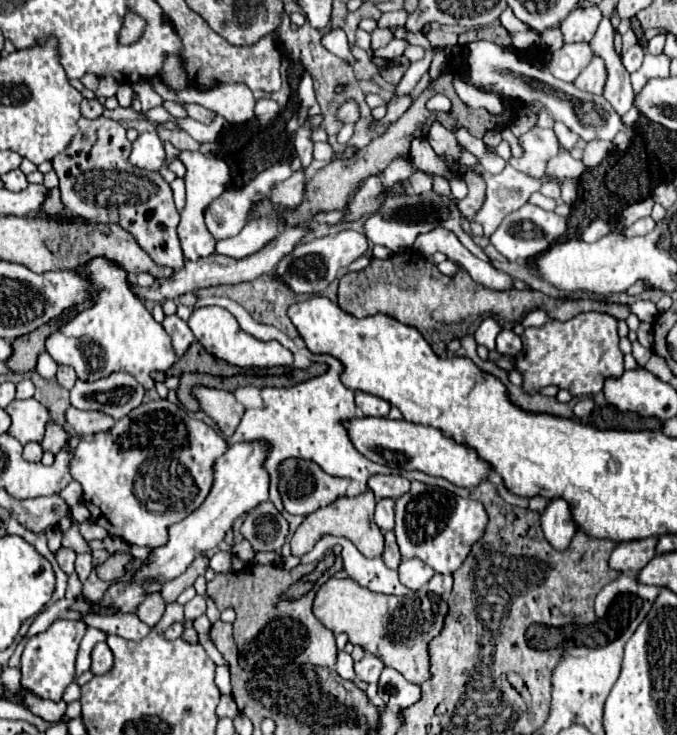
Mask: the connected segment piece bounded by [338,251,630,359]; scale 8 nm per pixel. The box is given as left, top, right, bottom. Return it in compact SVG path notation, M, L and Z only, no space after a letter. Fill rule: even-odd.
M414 251L398 253L388 261L372 259L366 269L356 273L344 273L338 287L338 305L354 317L384 313L404 325L416 327L422 333L422 337L432 345L434 353L442 359L446 357L446 347L452 339L472 335L478 329L480 321L486 317L496 319L502 329L512 329L532 309L544 309L552 319L558 321L566 321L574 315L588 311L608 313L614 315L618 321L624 321L630 315L628 307L618 303L600 303L592 299L560 303L554 297L544 295L540 291L492 291L472 281L464 269L460 269L456 277L442 275L434 263L428 263L422 255Z

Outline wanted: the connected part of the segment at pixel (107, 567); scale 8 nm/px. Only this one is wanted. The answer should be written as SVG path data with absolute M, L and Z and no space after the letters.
M114 553L108 561L104 561L102 565L96 567L96 573L102 581L118 581L124 577L126 567L132 559L134 557L130 553Z

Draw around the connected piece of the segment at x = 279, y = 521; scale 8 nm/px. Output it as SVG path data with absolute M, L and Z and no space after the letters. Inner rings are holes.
M262 501L244 519L240 533L250 541L254 551L280 551L288 535L288 521L272 501Z

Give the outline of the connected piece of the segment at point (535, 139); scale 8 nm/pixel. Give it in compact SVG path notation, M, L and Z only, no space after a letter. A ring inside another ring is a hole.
M534 125L528 133L520 137L520 145L524 147L524 157L510 159L508 163L514 169L524 171L526 175L532 175L534 179L540 179L544 175L548 159L558 155L558 139L554 131Z

